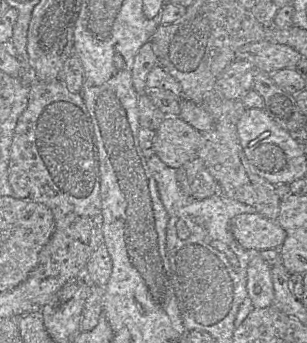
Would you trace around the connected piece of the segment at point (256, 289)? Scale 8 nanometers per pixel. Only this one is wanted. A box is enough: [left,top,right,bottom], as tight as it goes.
[247,252,273,309]

